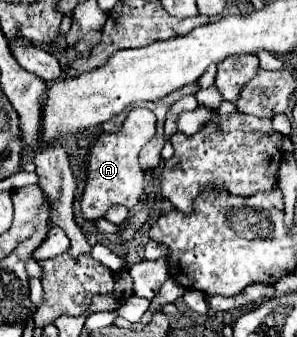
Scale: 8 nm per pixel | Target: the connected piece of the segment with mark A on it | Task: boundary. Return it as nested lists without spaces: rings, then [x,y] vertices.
[[[148,108],[132,110],[124,120],[120,132],[100,134],[88,154],[86,168],[88,178],[84,186],[84,196],[80,198],[80,216],[84,220],[98,220],[106,214],[110,206],[122,204],[126,208],[134,208],[144,194],[144,172],[138,166],[140,148],[154,136],[156,116]]]

